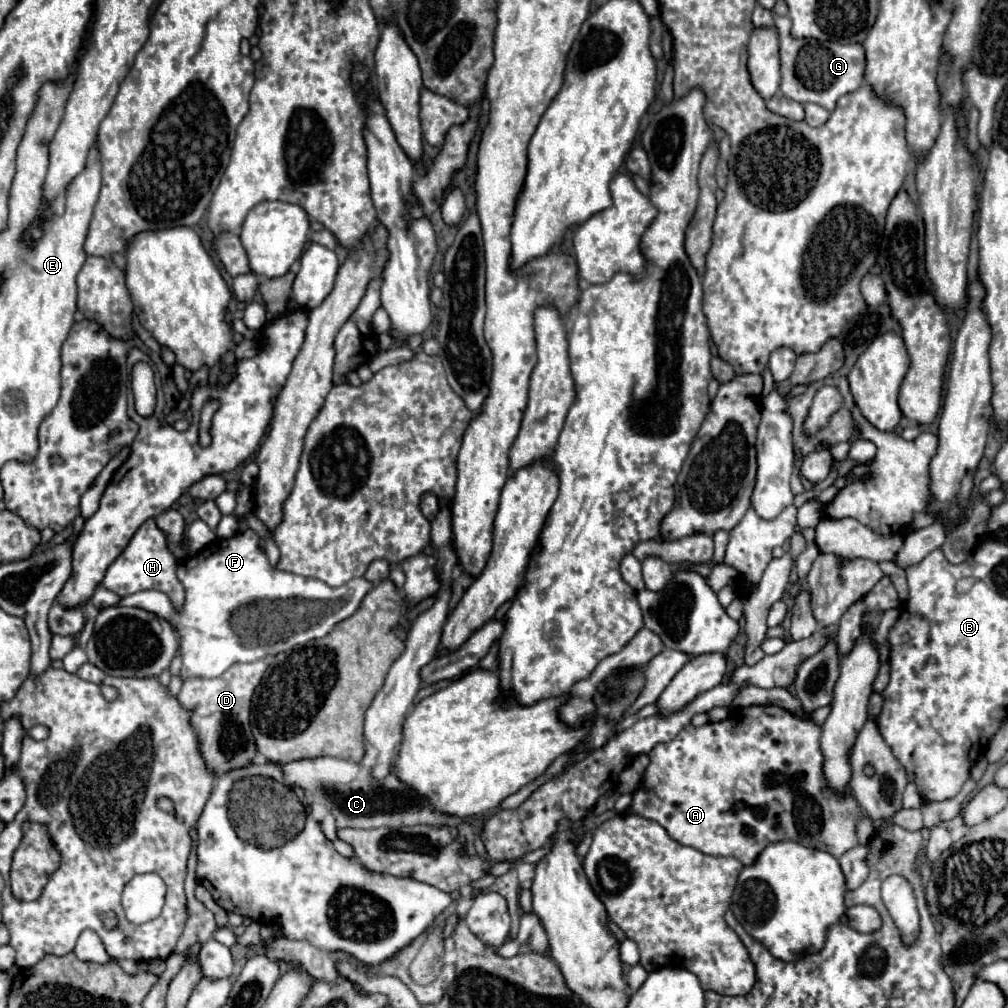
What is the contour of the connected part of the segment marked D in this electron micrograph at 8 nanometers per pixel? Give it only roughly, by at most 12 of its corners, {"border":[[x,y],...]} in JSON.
{"border":[[265,662],[183,682],[213,776],[253,764],[249,712]]}

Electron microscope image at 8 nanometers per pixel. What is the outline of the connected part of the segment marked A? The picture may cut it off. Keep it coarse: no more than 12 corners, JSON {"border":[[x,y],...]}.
{"border":[[779,706],[687,724],[631,812],[753,864],[839,858],[865,816]]}

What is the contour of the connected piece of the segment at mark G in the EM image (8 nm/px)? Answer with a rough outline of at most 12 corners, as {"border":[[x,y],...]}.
{"border":[[775,16],[781,92],[833,110],[865,82],[861,44],[793,38]]}

